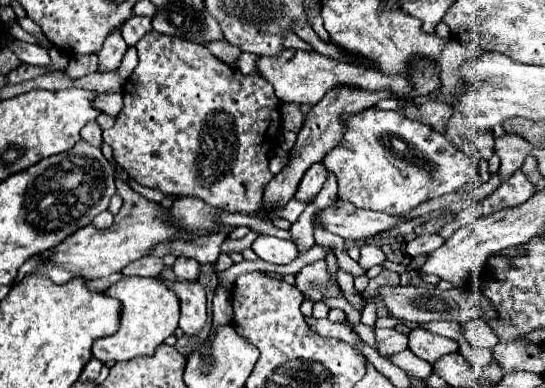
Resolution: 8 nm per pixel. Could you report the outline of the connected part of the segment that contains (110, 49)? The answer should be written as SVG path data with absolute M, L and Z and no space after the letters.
M117 28L117 30L113 30L113 32L107 36L103 48L97 52L99 72L113 72L113 70L117 70L119 64L121 64L123 54L125 54L125 50L127 50L127 44L123 42L121 30Z

